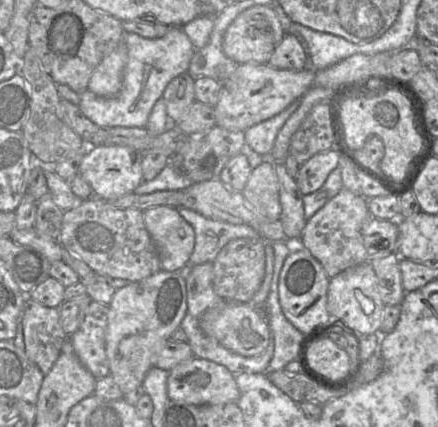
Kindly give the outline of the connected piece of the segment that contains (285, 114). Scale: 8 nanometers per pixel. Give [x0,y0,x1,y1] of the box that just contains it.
[244,99,300,159]

